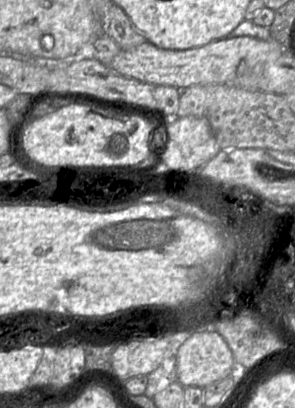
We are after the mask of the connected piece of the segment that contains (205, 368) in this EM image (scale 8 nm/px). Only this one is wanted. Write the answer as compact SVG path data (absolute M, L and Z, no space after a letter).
M216 331L194 332L178 349L177 381L185 387L205 388L236 374L236 362L226 341Z

